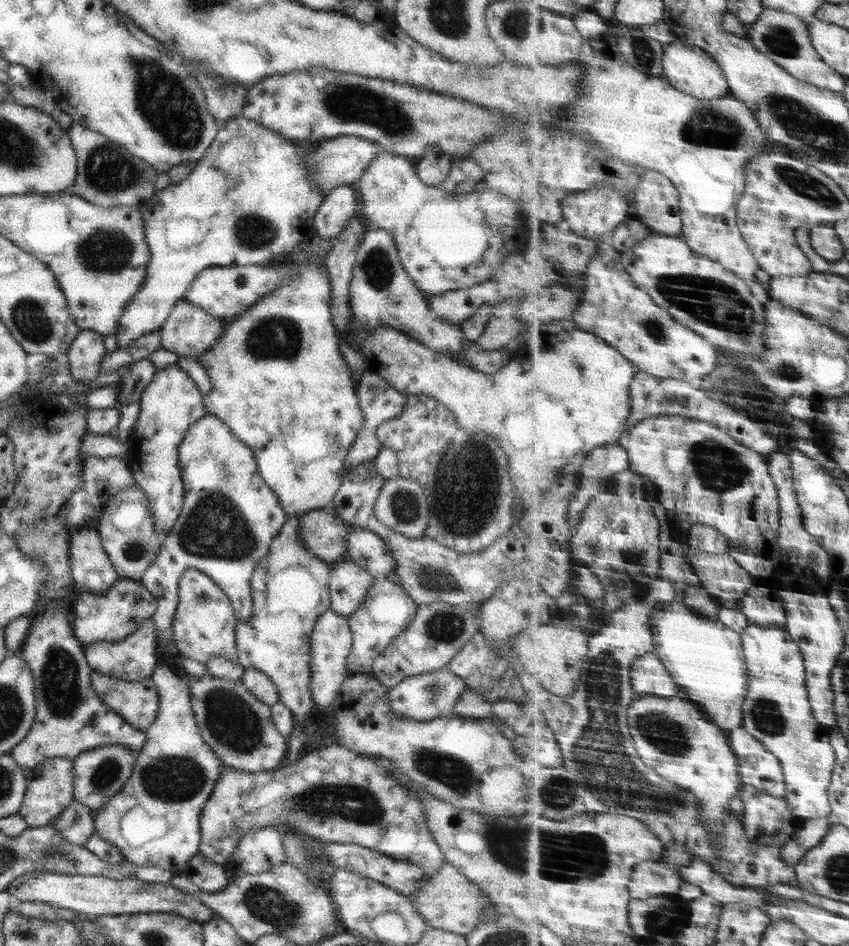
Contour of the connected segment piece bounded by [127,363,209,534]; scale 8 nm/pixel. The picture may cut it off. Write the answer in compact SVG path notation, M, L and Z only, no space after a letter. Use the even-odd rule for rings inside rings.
M177 363L157 369L140 396L140 414L128 442L127 460L137 487L150 502L156 532L167 533L180 516L184 505L184 484L180 477L179 447L193 424L209 414L204 395L192 377Z

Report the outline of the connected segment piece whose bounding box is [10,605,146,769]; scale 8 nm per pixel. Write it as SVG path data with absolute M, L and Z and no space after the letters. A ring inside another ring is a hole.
M54 605L31 617L31 628L20 656L32 669L36 716L26 738L10 750L16 763L24 769L32 769L48 758L73 760L84 750L102 745L123 744L139 751L146 741L145 731L126 722L96 697L84 644L75 637L66 609Z

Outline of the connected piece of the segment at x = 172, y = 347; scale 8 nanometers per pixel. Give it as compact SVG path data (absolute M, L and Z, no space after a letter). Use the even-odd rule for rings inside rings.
M182 298L158 330L161 347L179 357L198 357L224 334L226 321Z

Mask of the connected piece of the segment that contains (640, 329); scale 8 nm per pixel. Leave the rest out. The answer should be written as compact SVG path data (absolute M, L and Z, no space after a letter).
M624 222L611 235L610 242L608 240L601 242L602 250L588 266L586 283L583 285L584 300L580 308L576 310L574 318L580 329L600 335L612 346L618 348L622 354L632 359L640 372L662 376L662 378L680 378L680 380L690 380L696 383L696 380L709 376L718 368L718 348L703 335L676 320L670 311L658 305L651 294L638 286L632 273L623 263L623 253L634 248L638 242L644 241L650 234L652 234L650 225L646 226L642 222Z

